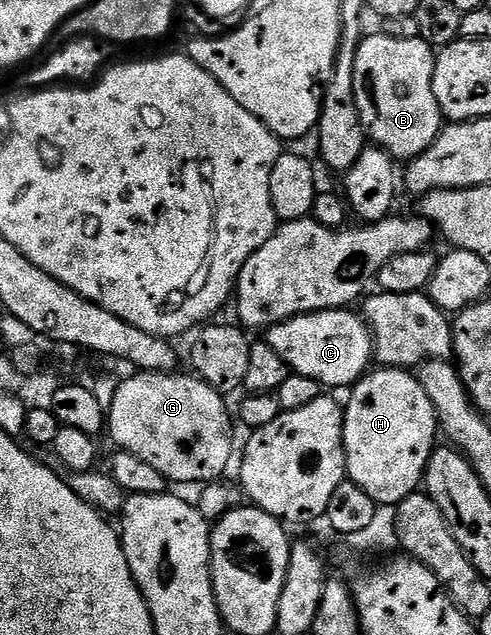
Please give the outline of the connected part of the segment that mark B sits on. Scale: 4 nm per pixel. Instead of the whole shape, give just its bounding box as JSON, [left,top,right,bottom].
[355,35,443,159]

